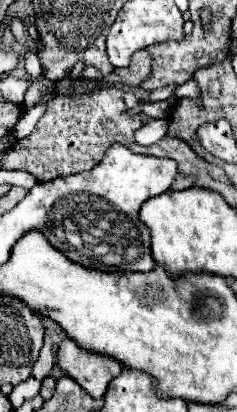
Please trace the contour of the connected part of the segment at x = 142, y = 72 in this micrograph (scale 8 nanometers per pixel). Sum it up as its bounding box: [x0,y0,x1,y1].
[82,50,152,86]

